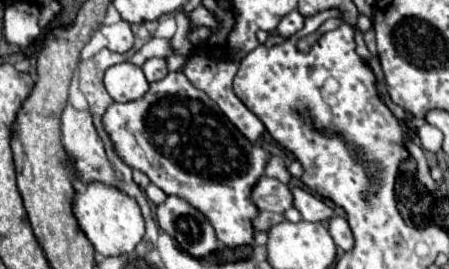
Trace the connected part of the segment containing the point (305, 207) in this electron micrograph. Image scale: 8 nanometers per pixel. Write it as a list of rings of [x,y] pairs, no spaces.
[[[291,188],[295,196],[295,208],[301,212],[301,216],[309,222],[325,222],[333,216],[333,208],[323,202],[323,198],[303,190],[303,188]]]

